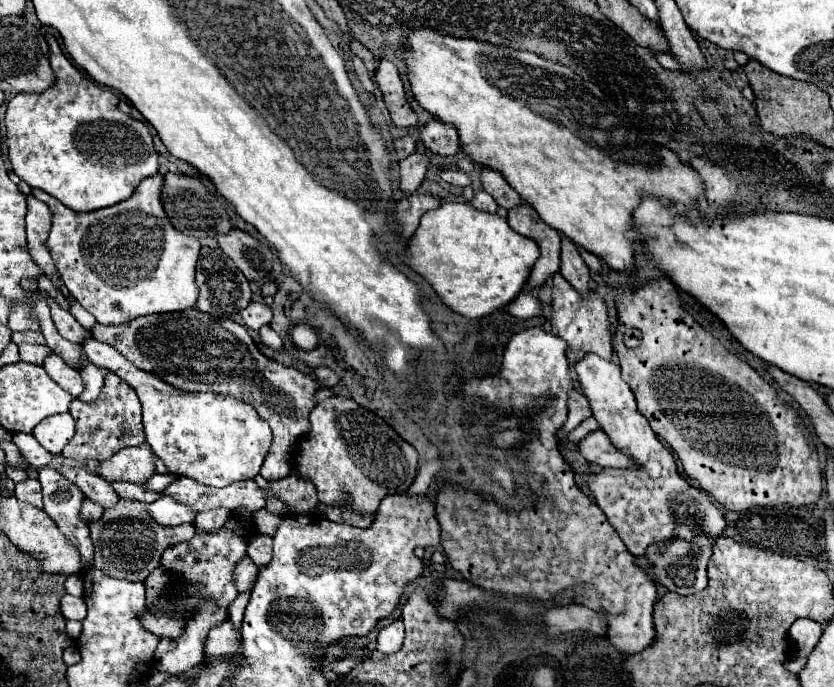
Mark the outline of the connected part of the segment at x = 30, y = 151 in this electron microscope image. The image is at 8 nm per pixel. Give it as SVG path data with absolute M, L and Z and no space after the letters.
M52 34L46 38L50 46L50 66L56 78L54 86L42 94L18 94L10 100L6 110L6 146L12 170L32 188L48 192L76 212L92 212L118 204L132 196L140 180L158 172L158 152L154 148L152 136L146 124L118 110L120 98L110 88L96 84L62 54Z

